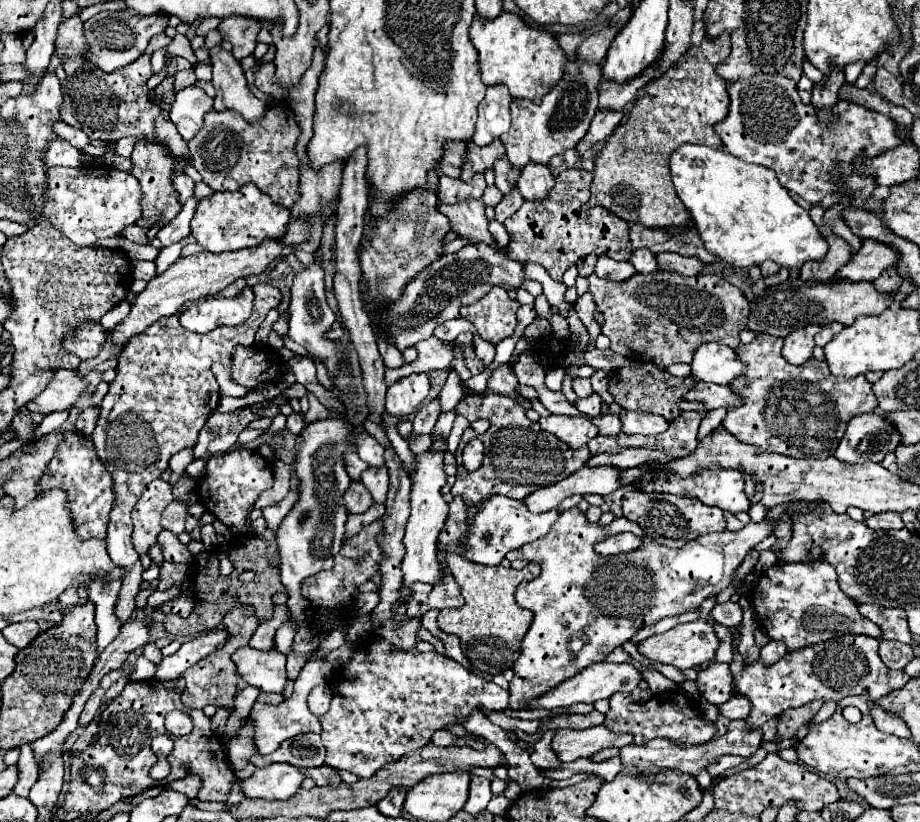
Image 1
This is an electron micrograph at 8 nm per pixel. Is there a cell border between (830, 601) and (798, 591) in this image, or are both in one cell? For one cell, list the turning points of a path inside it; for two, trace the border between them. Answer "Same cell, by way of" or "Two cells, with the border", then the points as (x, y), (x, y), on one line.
Same cell, by way of (814, 601)

